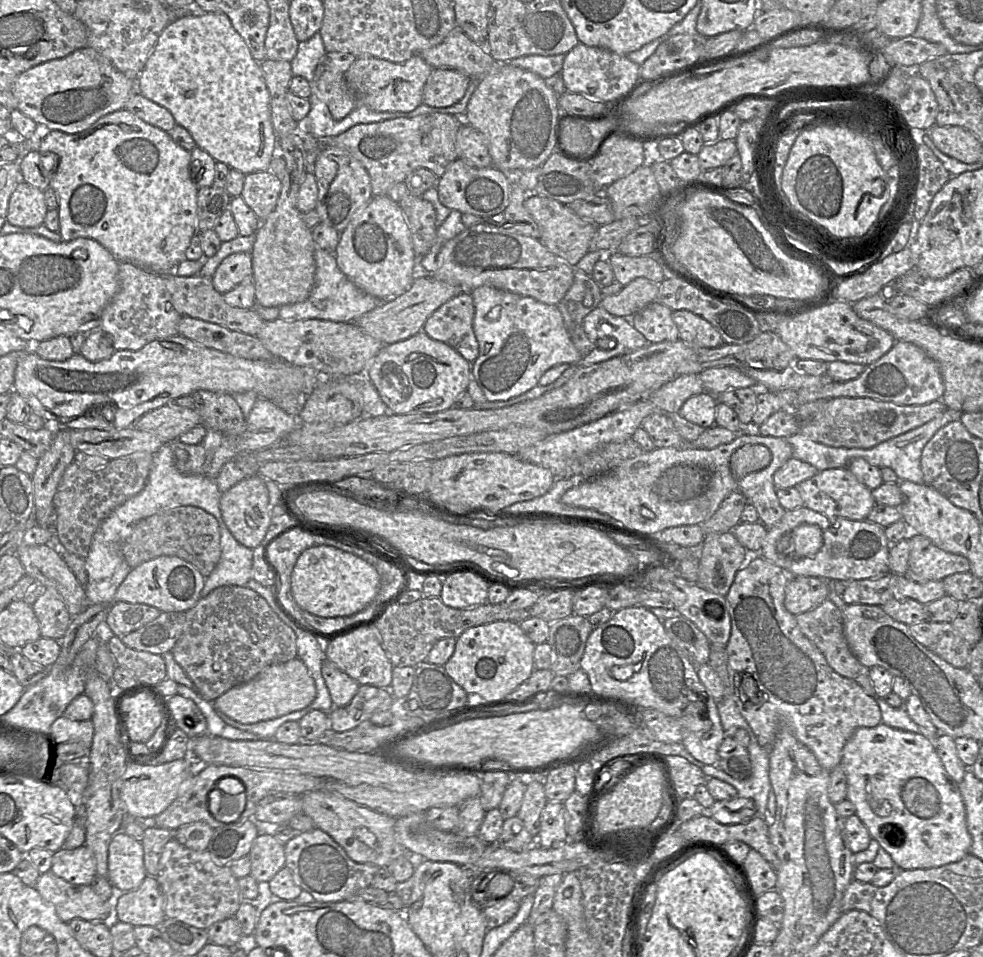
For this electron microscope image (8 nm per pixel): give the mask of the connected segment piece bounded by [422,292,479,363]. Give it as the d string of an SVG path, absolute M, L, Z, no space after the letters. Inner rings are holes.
M461 292L439 306L426 320L422 331L451 346L472 363L479 354L473 330L474 315L471 292Z

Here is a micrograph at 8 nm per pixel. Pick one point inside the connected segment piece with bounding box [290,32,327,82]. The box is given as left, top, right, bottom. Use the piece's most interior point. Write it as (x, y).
(311, 52)

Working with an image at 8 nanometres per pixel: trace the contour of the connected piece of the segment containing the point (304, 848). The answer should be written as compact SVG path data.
M315 828L303 832L291 839L285 845L285 867L287 867L294 878L295 883L303 893L307 893L318 902L339 902L354 897L355 893L371 885L374 875L380 867L369 863L358 863L353 861L330 835Z

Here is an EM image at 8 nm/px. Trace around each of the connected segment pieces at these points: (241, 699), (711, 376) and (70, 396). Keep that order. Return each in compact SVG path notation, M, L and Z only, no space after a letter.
M299 658L266 667L249 682L235 686L213 701L213 706L242 724L271 720L308 707L316 697L315 681Z
M731 366L708 368L698 375L702 381L704 391L714 396L718 396L729 389L756 386L754 379Z
M182 335L170 336L162 340L154 340L136 351L115 350L109 358L98 362L91 362L87 360L86 358L83 357L81 353L73 354L69 359L64 361L50 361L41 358L31 349L30 351L25 352L24 355L22 355L20 361L18 362L18 365L15 370L13 390L16 391L18 394L20 394L29 404L31 411L42 417L48 425L56 426L59 428L67 428L70 430L123 429L132 426L134 422L145 413L166 405L167 402L170 401L171 399L180 396L187 396L187 395L191 396L191 394L197 390L208 390L212 392L226 393L230 395L234 393L253 392L258 396L260 377L265 375L266 368L268 368L270 366L270 363L273 362L275 362L275 359L271 361L264 361L264 360L248 360L245 358L235 357L231 354L199 345L196 342Z

